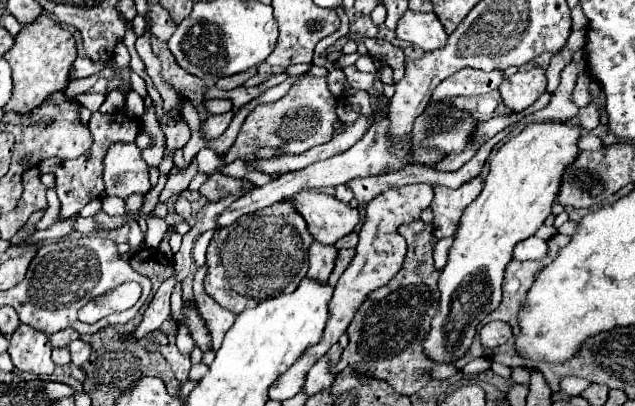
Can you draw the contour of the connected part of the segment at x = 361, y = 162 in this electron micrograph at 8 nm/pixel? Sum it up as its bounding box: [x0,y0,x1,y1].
[216,118,410,228]

